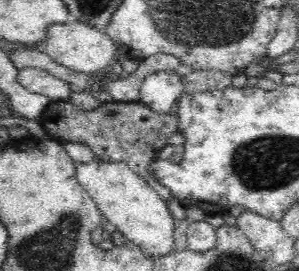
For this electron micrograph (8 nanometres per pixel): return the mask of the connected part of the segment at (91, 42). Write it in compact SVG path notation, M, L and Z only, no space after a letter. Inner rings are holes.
M70 19L67 23L50 24L46 30L45 44L47 44L47 55L55 62L77 72L95 75L115 67L113 58L115 58L116 46L111 36L76 19Z

